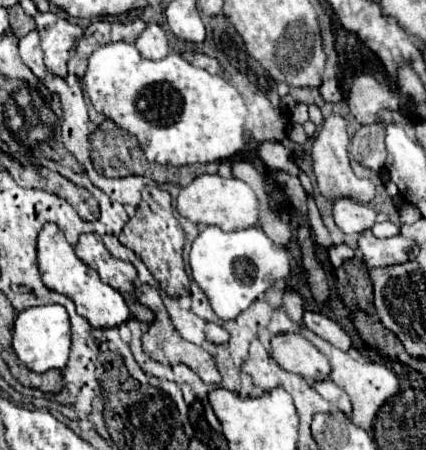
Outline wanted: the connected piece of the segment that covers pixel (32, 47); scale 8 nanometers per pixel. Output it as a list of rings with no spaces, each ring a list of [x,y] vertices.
[[[29,31],[25,37],[19,39],[19,55],[21,55],[23,63],[25,63],[39,79],[45,77],[47,69],[45,69],[45,63],[43,63],[43,49],[41,49],[37,31]]]

